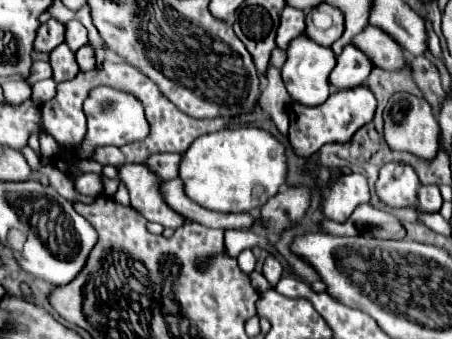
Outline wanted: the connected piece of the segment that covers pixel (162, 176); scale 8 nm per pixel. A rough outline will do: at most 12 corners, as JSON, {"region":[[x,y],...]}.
{"region":[[151,154],[143,166],[159,180],[177,178],[181,154]]}

